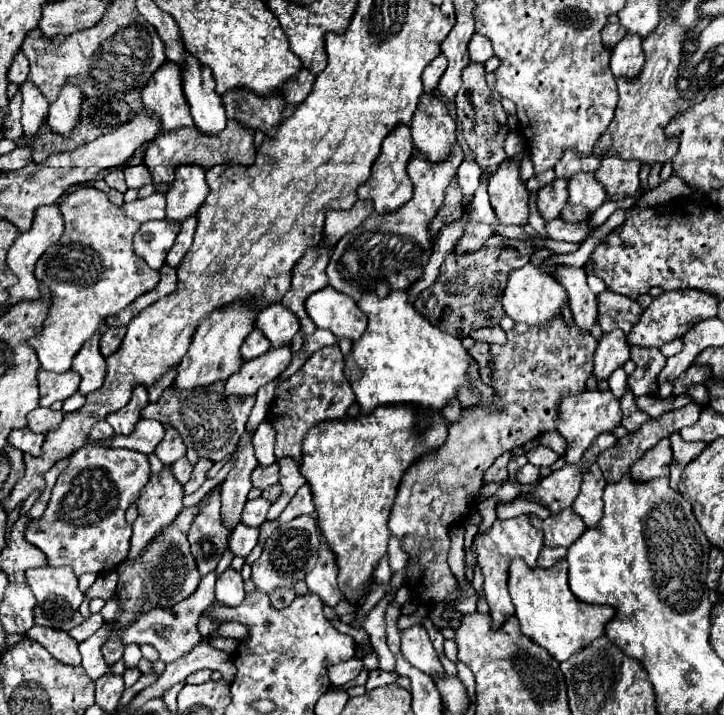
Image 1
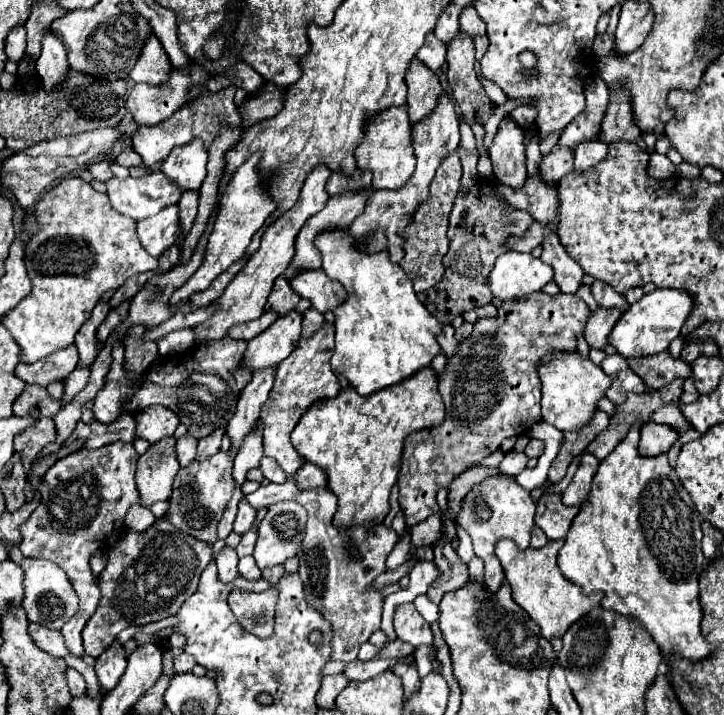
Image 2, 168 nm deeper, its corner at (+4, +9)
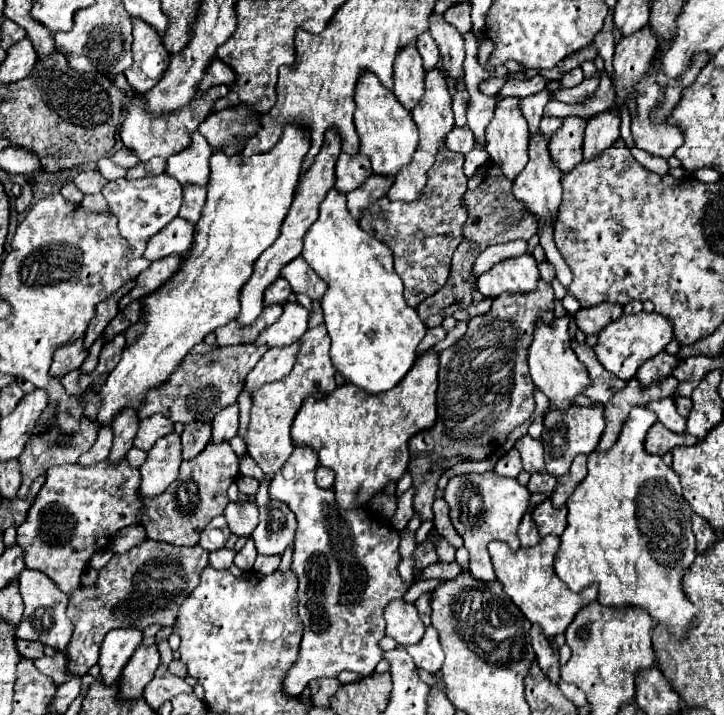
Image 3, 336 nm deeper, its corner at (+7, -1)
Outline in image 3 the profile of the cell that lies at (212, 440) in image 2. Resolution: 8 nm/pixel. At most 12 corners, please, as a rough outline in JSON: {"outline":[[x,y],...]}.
{"outline":[[223,408],[213,420],[213,444],[237,436],[239,408]]}

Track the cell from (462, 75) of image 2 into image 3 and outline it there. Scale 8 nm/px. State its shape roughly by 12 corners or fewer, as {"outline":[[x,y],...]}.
{"outline":[[431,16],[429,32],[445,72],[457,84],[465,60],[463,36]]}

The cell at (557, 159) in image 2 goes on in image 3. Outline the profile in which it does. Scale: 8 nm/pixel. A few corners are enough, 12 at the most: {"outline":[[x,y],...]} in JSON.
{"outline":[[565,118],[549,142],[549,154],[561,172],[581,158],[583,118]]}

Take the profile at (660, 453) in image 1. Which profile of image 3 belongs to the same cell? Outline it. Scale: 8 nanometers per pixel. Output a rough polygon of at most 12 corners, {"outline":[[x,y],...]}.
{"outline":[[657,422],[645,438],[645,452],[663,456],[693,446],[695,436],[669,432]]}

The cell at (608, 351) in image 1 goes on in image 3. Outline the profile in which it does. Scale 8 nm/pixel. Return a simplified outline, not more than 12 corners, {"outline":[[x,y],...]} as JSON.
{"outline":[[619,304],[581,308],[575,322],[585,336],[619,320]]}

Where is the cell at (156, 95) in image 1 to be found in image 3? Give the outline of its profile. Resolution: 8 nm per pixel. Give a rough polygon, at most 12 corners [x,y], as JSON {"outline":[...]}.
{"outline":[[133,22],[133,66],[125,78],[149,92],[169,66],[157,32]]}

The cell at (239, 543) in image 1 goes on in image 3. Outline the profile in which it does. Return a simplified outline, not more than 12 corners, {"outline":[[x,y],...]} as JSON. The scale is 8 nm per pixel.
{"outline":[[229,502],[229,528],[249,536],[259,524],[255,502]]}

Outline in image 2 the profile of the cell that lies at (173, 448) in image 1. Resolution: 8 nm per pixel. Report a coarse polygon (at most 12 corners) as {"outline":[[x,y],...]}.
{"outline":[[164,406],[134,414],[136,436],[158,442],[172,436],[180,420]]}

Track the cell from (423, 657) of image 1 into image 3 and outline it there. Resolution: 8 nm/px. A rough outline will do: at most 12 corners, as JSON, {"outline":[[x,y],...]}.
{"outline":[[401,598],[385,608],[387,636],[399,646],[421,642],[425,626]]}

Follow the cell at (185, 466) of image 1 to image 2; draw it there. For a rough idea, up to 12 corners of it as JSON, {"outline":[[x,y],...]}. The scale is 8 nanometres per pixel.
{"outline":[[192,434],[178,438],[180,466],[188,466],[194,460],[198,438]]}

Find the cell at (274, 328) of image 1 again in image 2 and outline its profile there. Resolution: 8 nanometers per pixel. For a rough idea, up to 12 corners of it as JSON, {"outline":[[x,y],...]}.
{"outline":[[278,276],[268,296],[266,310],[286,314],[300,296],[284,276]]}

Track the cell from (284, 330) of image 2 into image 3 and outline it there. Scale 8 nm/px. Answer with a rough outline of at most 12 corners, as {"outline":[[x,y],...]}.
{"outline":[[285,304],[281,318],[261,332],[255,346],[285,348],[307,330],[309,312]]}

